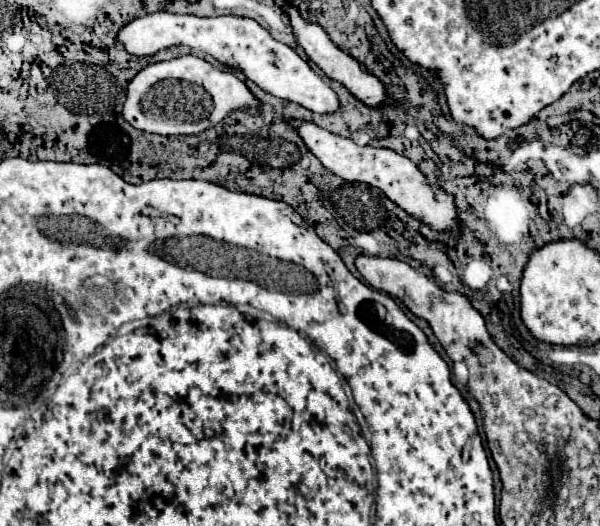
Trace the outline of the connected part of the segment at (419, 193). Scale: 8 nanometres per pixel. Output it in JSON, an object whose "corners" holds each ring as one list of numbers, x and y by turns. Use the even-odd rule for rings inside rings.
{"corners":[[284,118,284,122,296,130,296,134,302,138,306,148,322,162,324,168,334,172,336,176,344,178,346,182,364,182,370,186,380,188,392,202,396,202,400,208,404,208,408,214,420,218,424,224,428,224,434,230,450,230,458,236,458,220,456,220,456,206,454,198,448,196,446,202,438,204,432,196,432,186,428,184,426,176,402,154,388,150,388,148,372,148,372,146,358,146,350,138,336,136,312,122,296,120,296,118]]}

